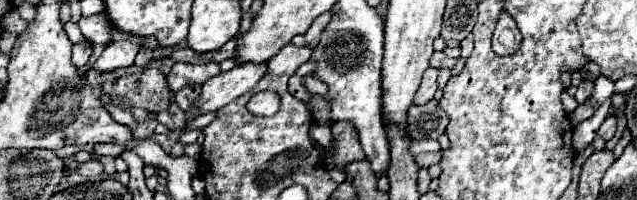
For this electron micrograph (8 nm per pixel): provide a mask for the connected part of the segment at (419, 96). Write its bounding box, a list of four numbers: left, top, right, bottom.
[413,67,437,105]

